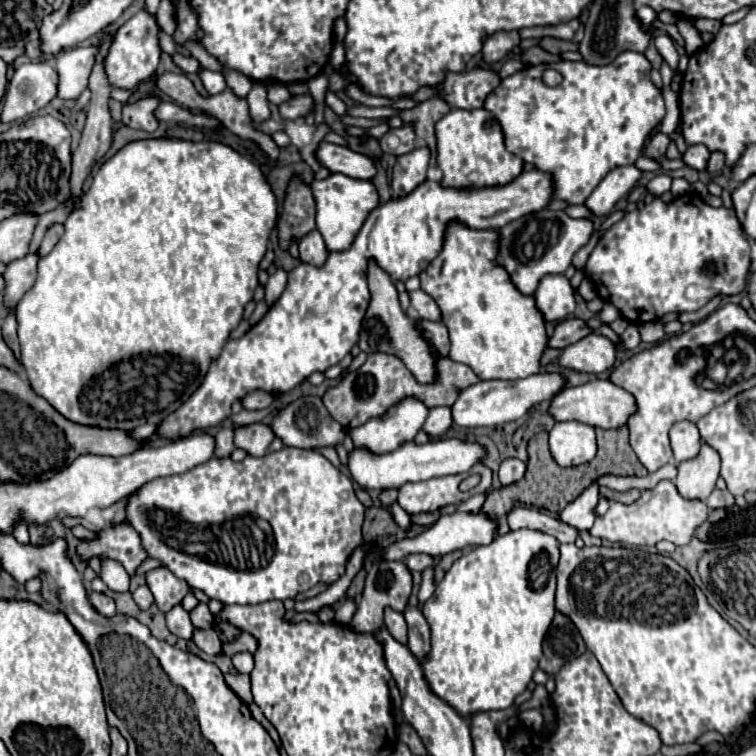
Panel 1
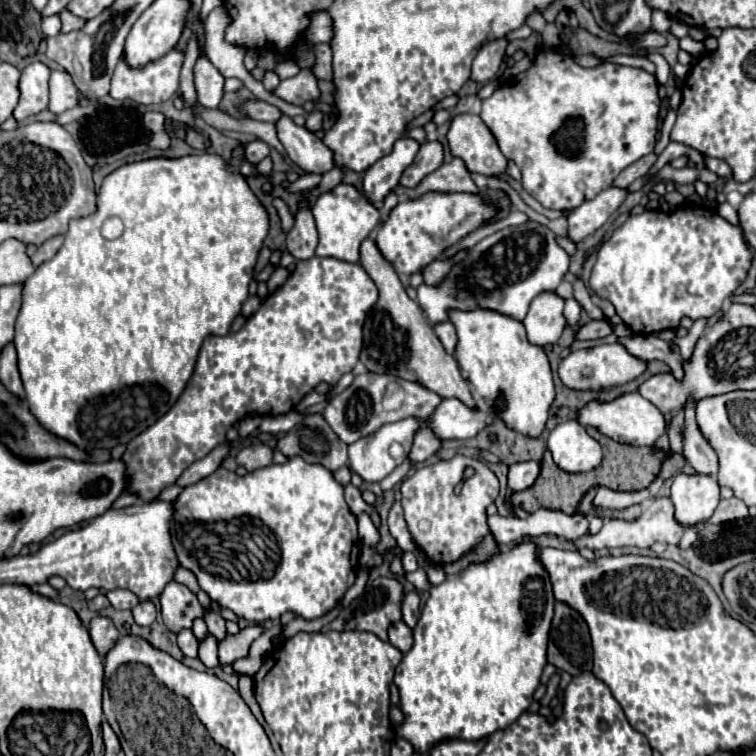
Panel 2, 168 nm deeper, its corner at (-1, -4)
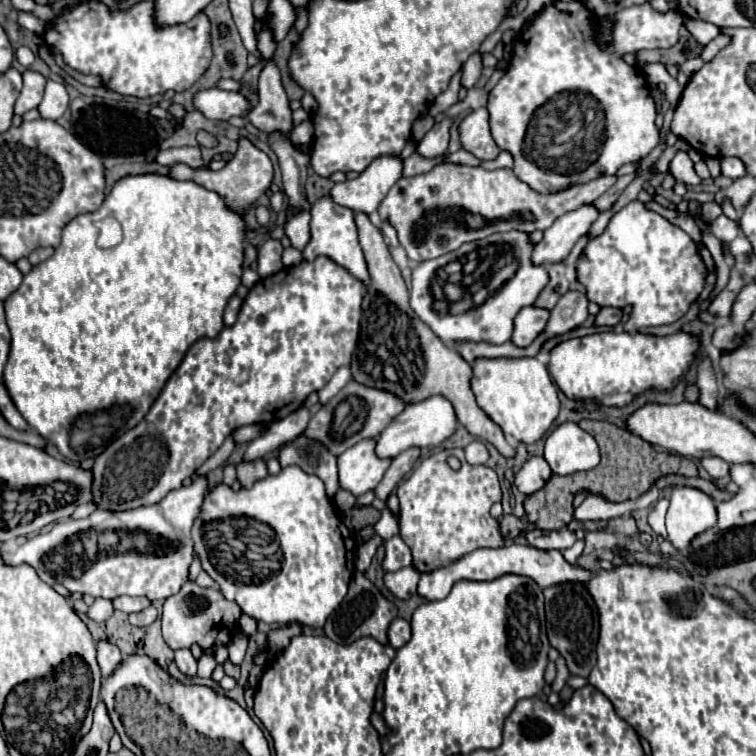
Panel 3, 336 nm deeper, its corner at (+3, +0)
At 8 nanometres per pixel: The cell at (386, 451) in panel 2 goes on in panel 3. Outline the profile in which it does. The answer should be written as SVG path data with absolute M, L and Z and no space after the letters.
M375 440L359 442L337 458L339 486L351 492L353 496L361 496L369 490L375 490L375 486L381 482L391 462L391 460L383 462L381 458L375 458L375 450L371 450L371 442Z

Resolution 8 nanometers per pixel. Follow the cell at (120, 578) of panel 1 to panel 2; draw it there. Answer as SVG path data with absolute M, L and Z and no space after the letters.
M115 588L115 590L109 590L107 592L107 598L109 602L117 608L117 610L131 610L139 604L139 598L129 592L129 590L123 590L123 588Z

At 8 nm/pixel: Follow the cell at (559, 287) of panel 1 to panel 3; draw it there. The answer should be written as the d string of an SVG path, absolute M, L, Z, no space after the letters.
M527 306L523 308L513 322L513 336L511 342L519 348L529 346L543 330L545 324L549 320L549 312L547 310L535 310L535 306Z

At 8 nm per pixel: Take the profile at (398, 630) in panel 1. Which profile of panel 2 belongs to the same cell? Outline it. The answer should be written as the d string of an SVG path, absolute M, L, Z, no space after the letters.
M403 620L391 624L389 626L389 642L395 648L399 648L401 652L411 650L411 646L413 646L413 632L411 632L411 628Z

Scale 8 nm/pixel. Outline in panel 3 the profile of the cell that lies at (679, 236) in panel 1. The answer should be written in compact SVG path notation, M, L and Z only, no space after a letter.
M639 200L623 206L609 220L603 234L591 238L577 258L577 280L585 286L589 302L601 308L629 304L635 314L641 314L641 326L629 326L627 332L677 322L703 292L705 276L705 264L691 236L687 246L687 232L645 208Z

